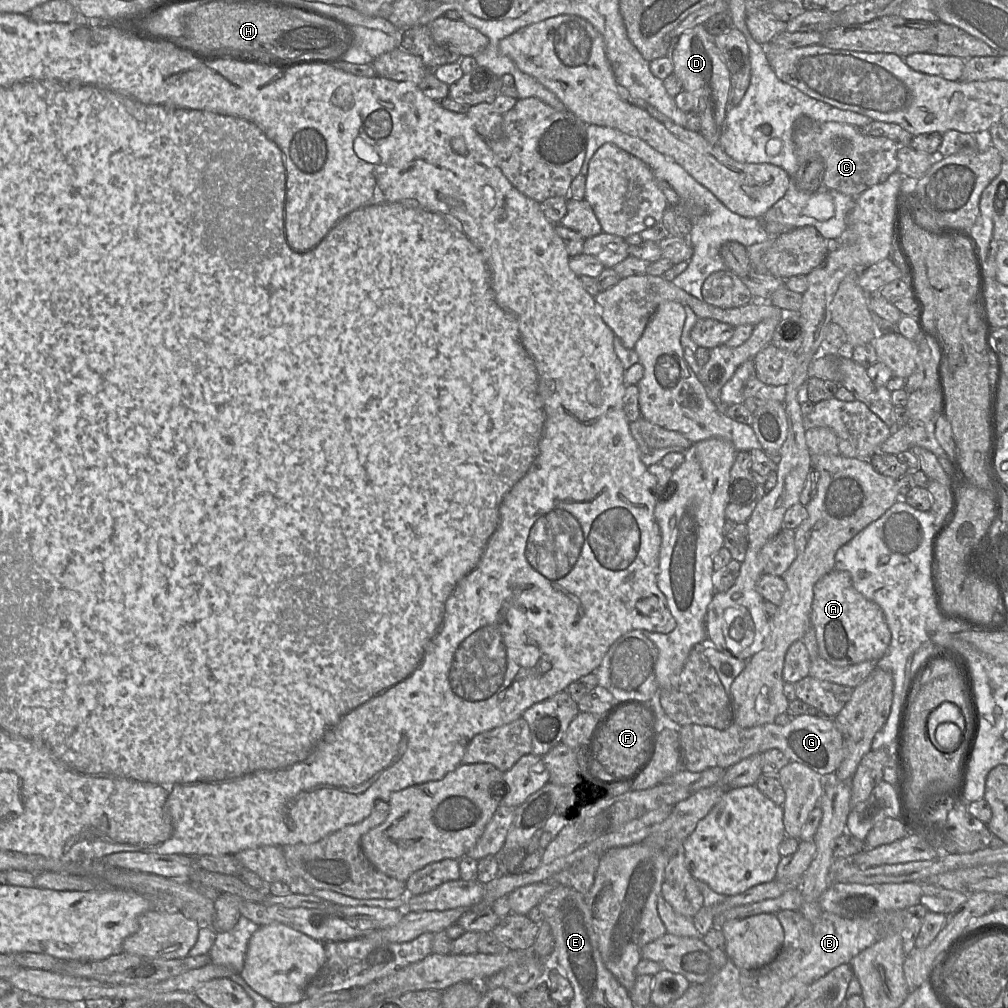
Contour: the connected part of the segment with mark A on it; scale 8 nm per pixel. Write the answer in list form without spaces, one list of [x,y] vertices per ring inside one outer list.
[[[834,569],[817,581],[813,591],[811,623],[820,657],[835,666],[848,666],[867,660],[878,661],[884,656],[891,633],[883,611],[854,588],[848,572]]]

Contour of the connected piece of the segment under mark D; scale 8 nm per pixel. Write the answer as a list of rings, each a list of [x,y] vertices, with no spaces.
[[[702,24],[685,31],[677,38],[671,61],[673,73],[682,82],[682,90],[693,97],[692,110],[700,118],[699,132],[710,144],[717,145],[727,113],[731,74],[718,53],[714,38]]]

